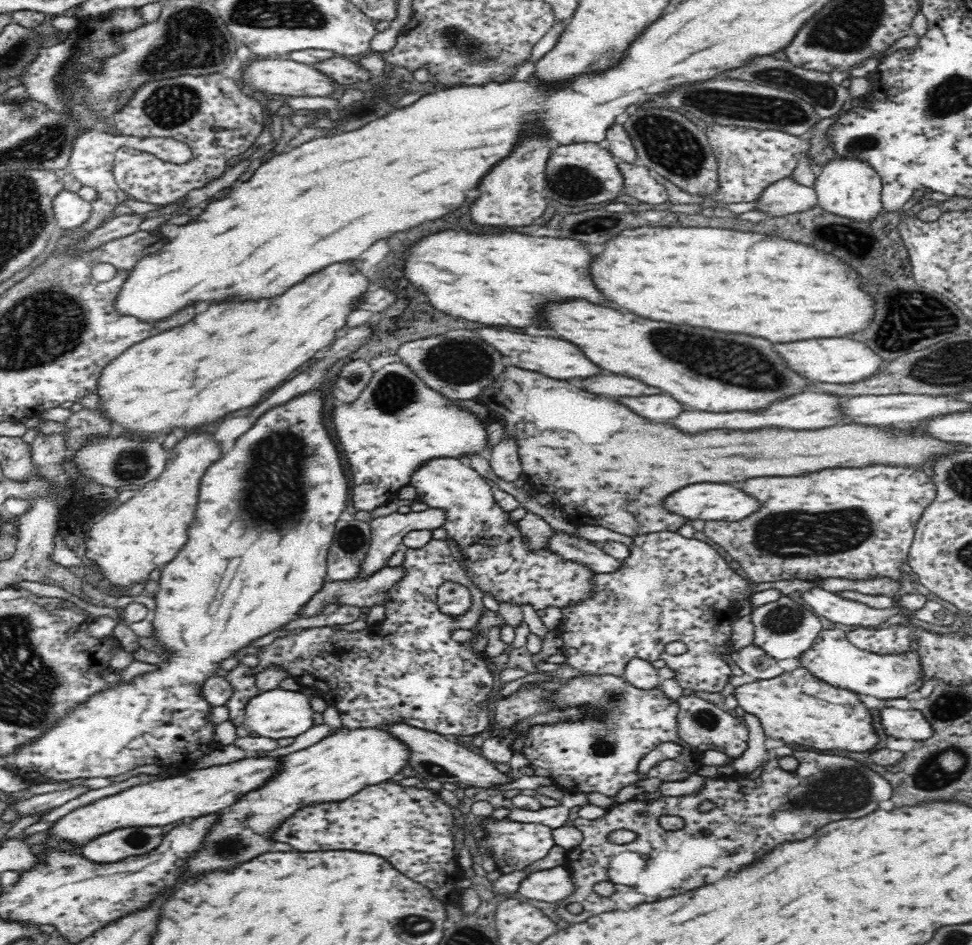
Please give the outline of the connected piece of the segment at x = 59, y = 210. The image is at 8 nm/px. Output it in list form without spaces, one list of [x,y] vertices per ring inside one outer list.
[[[62,189],[52,202],[56,226],[70,230],[82,226],[90,218],[92,204],[82,200],[78,193]]]

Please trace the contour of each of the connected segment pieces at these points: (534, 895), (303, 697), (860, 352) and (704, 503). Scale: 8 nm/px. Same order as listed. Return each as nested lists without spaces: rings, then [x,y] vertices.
[[[562,864],[529,874],[520,883],[519,893],[522,898],[559,903],[575,893],[575,884],[567,865]]]
[[[278,687],[274,690],[262,691],[248,701],[243,723],[251,731],[256,732],[256,736],[266,736],[266,738],[274,738],[274,740],[294,739],[314,726],[312,716],[314,716],[314,710],[306,694],[301,693],[300,690],[285,690]]]
[[[820,338],[820,340],[800,340],[788,344],[772,344],[776,353],[784,359],[786,366],[798,375],[818,382],[832,384],[848,384],[860,382],[878,370],[882,370],[882,358],[868,346],[848,338]]]
[[[701,482],[684,486],[672,494],[668,494],[662,500],[664,509],[675,515],[686,518],[690,523],[693,520],[706,521],[728,521],[734,522],[746,518],[748,514],[756,512],[760,508],[760,503],[756,498],[738,489],[738,484]]]

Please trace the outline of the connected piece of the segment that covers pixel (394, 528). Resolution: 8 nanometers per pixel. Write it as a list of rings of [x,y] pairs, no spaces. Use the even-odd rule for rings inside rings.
[[[428,508],[424,511],[410,511],[408,513],[400,513],[394,511],[385,516],[373,518],[370,520],[371,538],[368,553],[364,558],[359,576],[356,579],[348,580],[348,582],[356,582],[356,580],[364,580],[374,576],[378,570],[386,568],[391,557],[402,548],[402,538],[411,530],[436,530],[445,523],[445,510],[441,508]]]

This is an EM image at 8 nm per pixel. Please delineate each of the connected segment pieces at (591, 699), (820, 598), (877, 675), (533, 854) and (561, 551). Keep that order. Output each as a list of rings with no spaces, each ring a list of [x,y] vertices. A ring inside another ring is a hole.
[[[597,675],[597,676],[578,676],[572,678],[568,684],[561,686],[554,693],[555,706],[584,706],[588,708],[599,708],[603,710],[603,717],[599,719],[582,719],[573,723],[556,723],[555,725],[540,725],[532,728],[535,735],[533,739],[526,740],[524,752],[532,752],[536,758],[532,760],[530,765],[538,766],[548,770],[548,777],[552,780],[552,784],[556,785],[563,792],[582,792],[589,794],[591,792],[600,792],[604,796],[617,796],[623,788],[637,783],[638,781],[648,780],[652,776],[656,776],[662,782],[672,782],[686,780],[691,774],[696,773],[702,765],[700,755],[692,746],[680,738],[677,729],[677,712],[678,703],[675,700],[669,700],[660,690],[660,687],[652,690],[638,689],[622,677]],[[662,742],[674,742],[682,747],[681,751],[673,754],[673,760],[663,757],[660,764],[656,762],[654,772],[649,772],[649,765],[645,772],[638,772],[639,762],[655,746]]]
[[[822,587],[801,592],[800,596],[806,605],[814,609],[815,615],[844,626],[878,626],[894,614],[894,610],[890,608],[888,610],[869,608],[866,604],[842,599],[840,595],[828,592]]]
[[[824,629],[808,650],[798,660],[801,667],[819,680],[838,689],[852,691],[859,695],[875,696],[882,700],[904,698],[923,684],[918,653],[879,655],[862,650],[848,640],[847,632],[841,629]]]
[[[486,816],[476,828],[484,832],[483,836],[477,839],[477,850],[483,858],[490,855],[494,859],[495,869],[502,875],[530,866],[533,862],[544,858],[556,845],[552,829],[542,824],[516,822],[508,818],[495,820],[491,816]]]
[[[554,528],[554,534],[544,547],[565,560],[587,566],[595,574],[612,573],[621,568],[621,562],[605,554],[600,547],[565,530]]]

